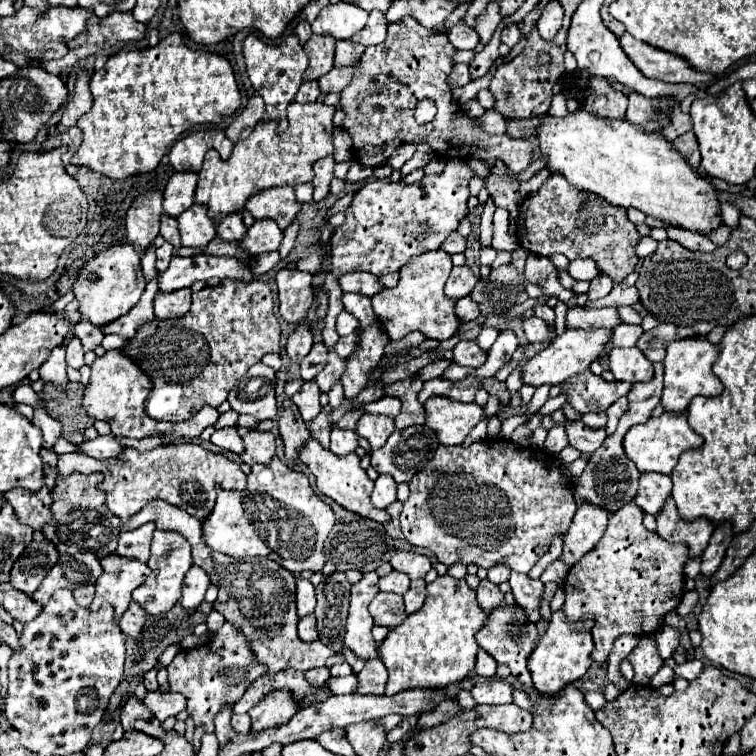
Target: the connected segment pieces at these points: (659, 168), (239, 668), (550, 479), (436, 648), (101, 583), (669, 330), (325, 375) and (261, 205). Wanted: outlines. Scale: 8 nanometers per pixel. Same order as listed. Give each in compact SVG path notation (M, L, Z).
M578 110L564 118L542 116L538 140L552 172L566 176L580 190L598 194L612 206L636 208L664 224L698 234L710 234L724 224L714 184L692 168L662 134L644 132L628 120L596 118Z
M224 622L224 626L216 632L216 638L212 642L206 642L204 646L192 648L192 650L180 650L176 658L170 662L168 670L168 682L170 690L178 692L188 702L188 712L196 722L194 732L194 750L200 746L200 738L206 732L214 732L214 716L218 714L220 706L234 706L236 700L256 682L256 678L268 676L268 668L260 666L256 658L252 658L252 650L248 650L248 642L232 622Z
M486 438L486 440L480 440L476 444L470 444L468 448L464 448L464 446L440 446L436 450L436 454L428 462L428 466L420 474L416 474L416 478L412 478L412 482L410 482L410 498L408 498L408 502L404 502L404 510L400 514L400 526L402 526L404 538L412 546L428 548L436 556L436 560L446 564L446 566L452 566L452 564L460 562L460 564L476 564L476 566L488 570L496 564L506 564L508 568L512 568L516 572L528 572L548 552L548 548L552 544L552 538L558 536L558 534L568 532L568 526L572 524L574 512L576 512L576 502L574 502L574 494L572 494L572 482L564 476L562 462L558 458L554 458L554 462L542 460L542 458L536 458L530 448L518 446L510 440L502 442L502 440Z
M438 576L428 584L424 606L392 628L378 648L378 656L388 670L386 694L394 696L410 688L446 688L464 680L476 664L476 632L484 622L486 614L476 602L476 592L464 580Z
M116 554L104 558L100 564L104 574L96 582L96 596L90 608L98 610L104 602L108 602L114 606L114 618L118 620L132 602L132 590L136 590L146 580L150 568L138 560Z
M658 324L656 328L652 328L650 332L644 332L638 340L638 348L650 358L650 362L662 362L664 354L666 354L666 346L668 342L672 342L674 338L696 338L700 334L696 334L692 328L682 328L682 326L674 326L674 324Z
M330 354L330 362L316 378L320 392L330 392L330 388L336 382L340 382L340 374L344 374L344 366L346 366L346 358L340 358L338 354Z
M275 187L264 192L254 194L248 204L246 210L252 212L252 216L256 220L276 220L282 224L282 230L286 230L294 218L300 212L300 202L296 200L296 194L293 187Z

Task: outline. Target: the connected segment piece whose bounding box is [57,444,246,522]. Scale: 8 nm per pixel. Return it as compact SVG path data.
M170 444L148 452L126 448L120 458L108 458L102 462L82 452L62 454L59 455L57 470L61 477L67 477L74 471L86 475L101 471L104 482L100 484L100 490L106 492L106 506L120 520L128 520L132 514L138 514L150 500L160 498L204 522L216 504L216 486L238 492L246 488L246 474L236 462L224 458L222 454L208 452L198 444Z

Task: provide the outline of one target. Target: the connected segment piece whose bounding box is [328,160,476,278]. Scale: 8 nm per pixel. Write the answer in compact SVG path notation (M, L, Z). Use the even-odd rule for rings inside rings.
M446 160L442 174L424 176L420 182L410 186L384 180L364 184L346 210L346 222L332 232L332 258L328 272L334 274L334 278L358 270L384 276L398 272L418 254L438 250L448 234L452 234L458 228L458 222L468 214L468 184L476 172L464 162Z

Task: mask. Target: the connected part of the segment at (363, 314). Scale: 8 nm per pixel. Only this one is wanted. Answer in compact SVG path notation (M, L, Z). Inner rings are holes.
M344 294L344 310L354 314L360 320L362 328L368 328L376 322L376 314L372 310L372 302L366 296L358 294Z

